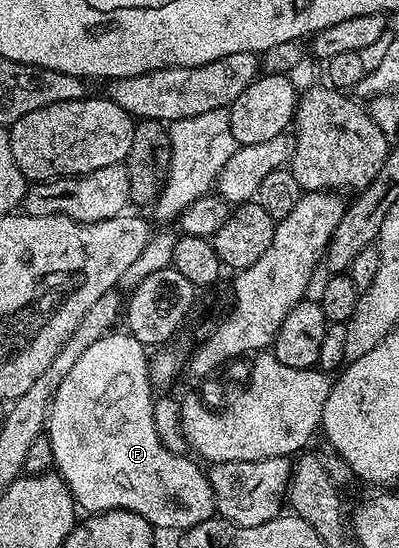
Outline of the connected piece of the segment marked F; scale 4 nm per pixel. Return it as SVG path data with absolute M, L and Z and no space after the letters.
M112 330L106 336L97 338L97 342L93 342L89 346L89 350L85 350L85 354L81 354L81 358L77 358L77 363L69 369L69 374L65 374L65 382L61 382L61 386L57 386L57 394L51 403L51 412L47 416L45 434L53 446L54 471L67 483L72 498L75 499L76 505L82 511L84 508L84 513L94 514L96 512L108 512L109 510L129 510L133 514L141 514L141 518L149 521L151 527L156 530L162 530L162 528L186 530L210 520L216 515L213 490L207 480L206 471L202 467L199 469L198 466L200 467L200 465L190 455L187 455L188 457L178 456L177 453L170 452L163 445L163 440L159 437L159 428L155 425L155 400L151 397L151 392L153 393L153 385L149 367L149 352L144 344L137 342L137 338L133 338L130 332L126 330Z

